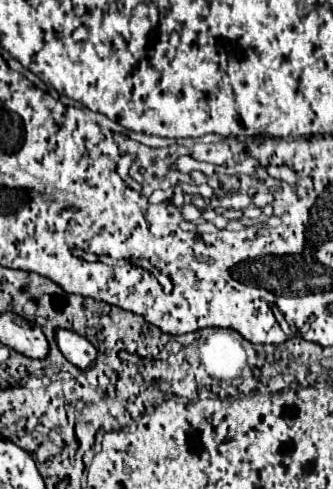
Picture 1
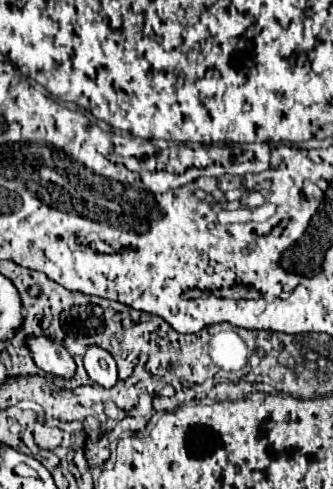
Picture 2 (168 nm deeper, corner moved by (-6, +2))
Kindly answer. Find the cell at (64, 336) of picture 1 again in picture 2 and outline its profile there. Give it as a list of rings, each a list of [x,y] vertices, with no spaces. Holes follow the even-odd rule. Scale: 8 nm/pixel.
[[[88,347],[84,355],[84,367],[90,375],[90,379],[106,389],[114,387],[118,381],[118,369],[112,355],[100,347]]]

